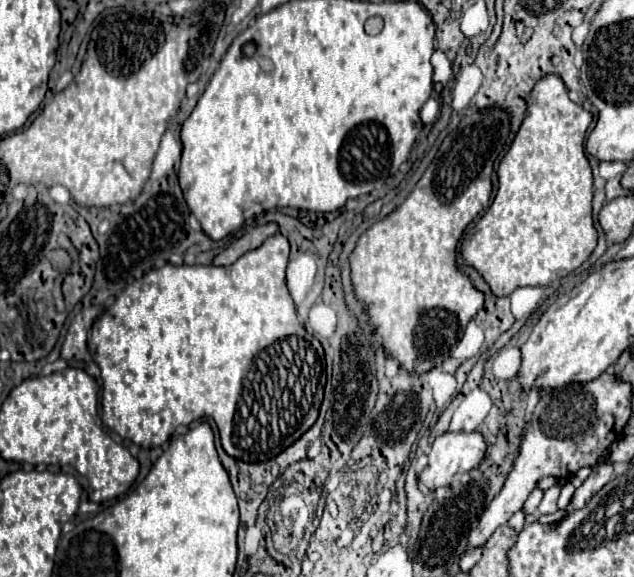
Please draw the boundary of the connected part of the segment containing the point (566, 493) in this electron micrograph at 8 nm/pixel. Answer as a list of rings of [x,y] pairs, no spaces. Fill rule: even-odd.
[[[567,482],[563,485],[563,489],[561,489],[561,497],[559,497],[559,501],[557,501],[557,507],[559,507],[561,511],[565,511],[565,509],[567,509],[567,505],[569,504],[574,491],[575,487],[571,482]]]

